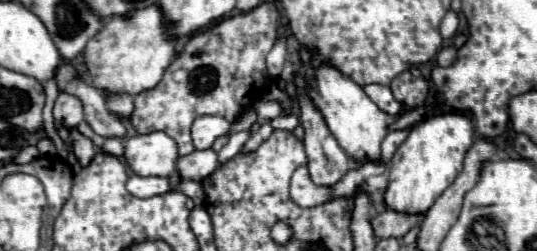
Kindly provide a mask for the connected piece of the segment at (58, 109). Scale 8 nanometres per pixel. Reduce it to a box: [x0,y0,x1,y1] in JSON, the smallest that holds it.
[53,92,85,128]

